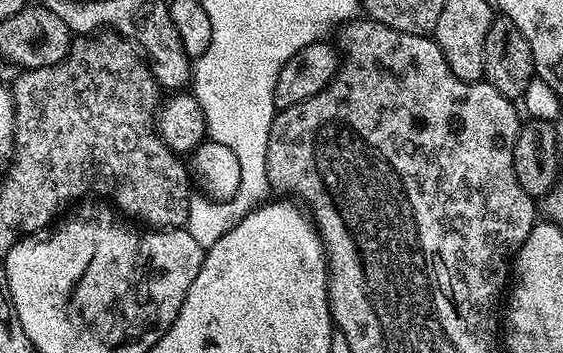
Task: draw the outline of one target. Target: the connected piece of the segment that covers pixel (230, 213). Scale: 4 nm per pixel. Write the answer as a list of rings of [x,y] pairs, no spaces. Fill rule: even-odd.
[[[232,145],[230,150],[237,156],[241,169],[237,179],[236,191],[229,199],[206,201],[202,197],[187,202],[185,228],[192,239],[200,244],[202,249],[211,249],[225,234],[228,233],[251,209],[257,208],[270,192],[267,179],[267,147],[264,145]]]

